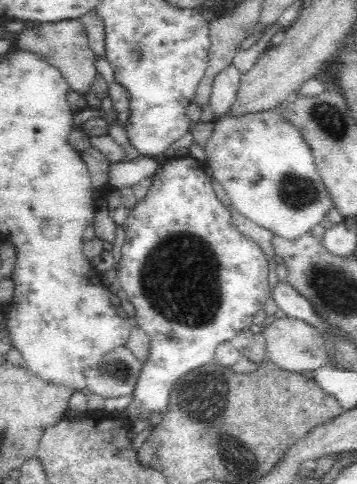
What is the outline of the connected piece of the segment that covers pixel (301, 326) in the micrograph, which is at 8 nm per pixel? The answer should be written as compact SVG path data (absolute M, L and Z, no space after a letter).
M287 316L274 317L268 320L261 334L266 341L265 357L285 371L298 374L302 374L303 371L313 372L329 361L326 339L324 339L316 327L313 327L306 321Z

